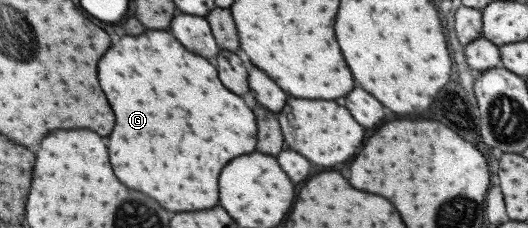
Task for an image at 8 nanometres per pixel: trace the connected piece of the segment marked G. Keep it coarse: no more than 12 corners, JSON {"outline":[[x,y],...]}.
{"outline":[[167,32],[97,80],[113,174],[171,212],[217,204],[253,112]]}

